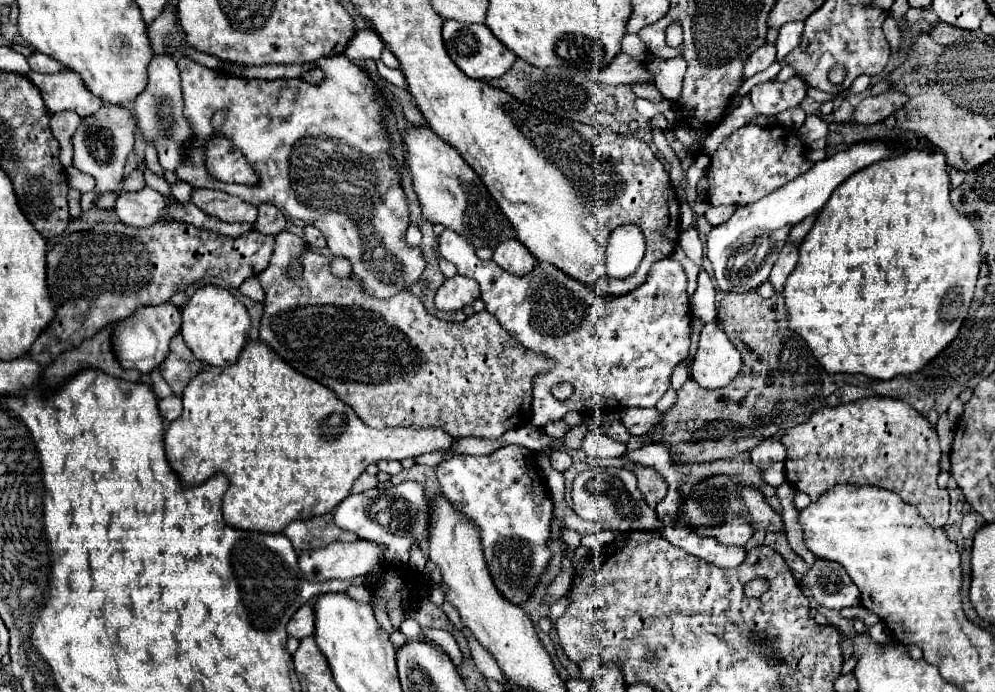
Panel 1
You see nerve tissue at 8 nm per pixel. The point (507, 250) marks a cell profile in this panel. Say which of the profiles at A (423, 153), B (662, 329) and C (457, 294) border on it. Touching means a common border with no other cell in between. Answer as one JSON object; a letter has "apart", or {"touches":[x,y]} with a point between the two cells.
{"A":{"touches":[503,242]},"B":{"touches":[510,272]},"C":"apart"}

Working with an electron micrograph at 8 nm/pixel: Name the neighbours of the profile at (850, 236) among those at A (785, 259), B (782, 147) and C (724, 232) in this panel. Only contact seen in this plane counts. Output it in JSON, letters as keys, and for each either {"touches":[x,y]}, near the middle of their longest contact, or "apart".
{"A":{"touches":[793,267]},"B":"apart","C":{"touches":[850,176]}}

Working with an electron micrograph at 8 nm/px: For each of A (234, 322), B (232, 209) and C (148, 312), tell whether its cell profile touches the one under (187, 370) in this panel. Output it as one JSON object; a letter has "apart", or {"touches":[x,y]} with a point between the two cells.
{"A":{"touches":[189,349]},"B":"apart","C":{"touches":[168,350]}}

